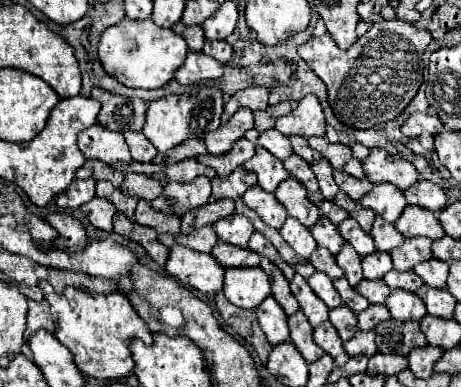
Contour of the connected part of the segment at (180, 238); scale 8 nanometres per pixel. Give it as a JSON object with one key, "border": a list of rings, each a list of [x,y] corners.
{"border":[[[204,226],[196,232],[190,232],[190,234],[158,234],[158,240],[166,246],[170,244],[184,244],[192,250],[198,250],[198,252],[210,252],[212,246],[218,242],[218,234],[212,226]]]}

